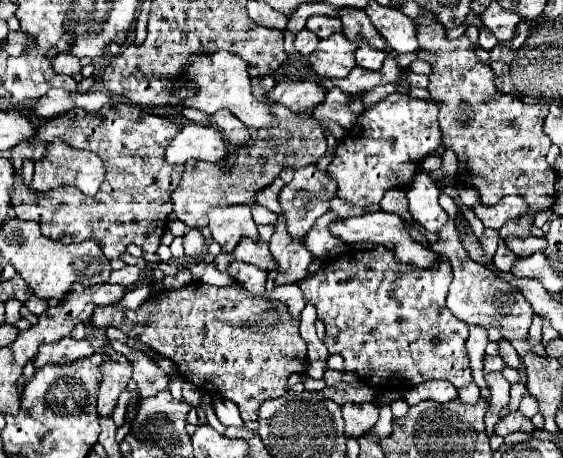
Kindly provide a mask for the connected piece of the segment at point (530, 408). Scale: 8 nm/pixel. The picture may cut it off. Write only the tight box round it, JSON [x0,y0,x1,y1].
[520,396,538,418]

